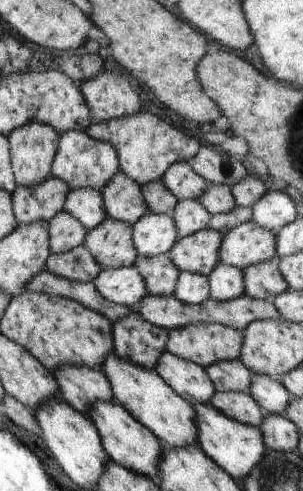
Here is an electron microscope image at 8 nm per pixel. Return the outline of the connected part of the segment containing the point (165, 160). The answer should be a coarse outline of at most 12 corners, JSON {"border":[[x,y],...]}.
{"border":[[143,109],[92,121],[119,169],[140,186],[162,179],[201,147]]}

